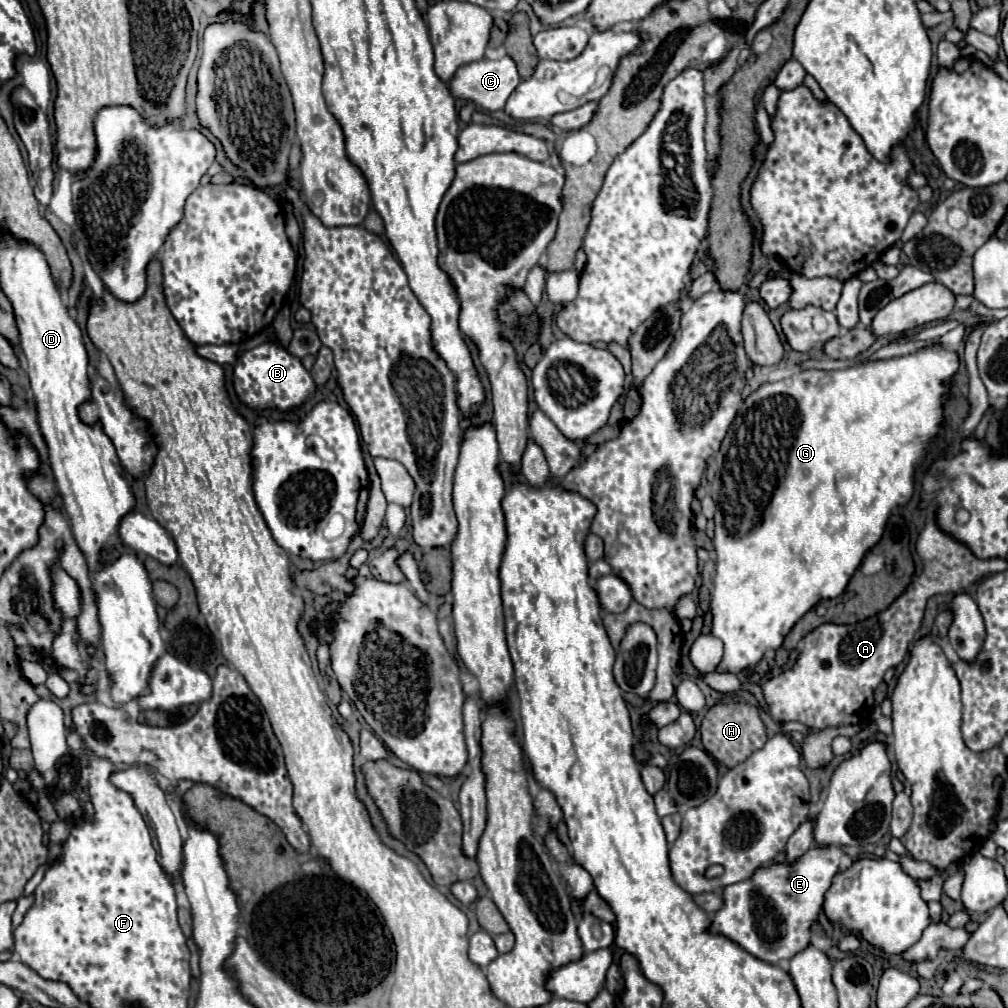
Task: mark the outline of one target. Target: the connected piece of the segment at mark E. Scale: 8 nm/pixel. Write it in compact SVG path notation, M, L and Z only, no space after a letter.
M814 845L804 857L792 863L764 865L748 881L726 885L720 891L724 903L712 915L708 931L724 935L766 963L774 965L782 959L792 959L810 943L810 927L818 919L824 893L830 889L834 873L840 869L840 857L842 849L836 845Z

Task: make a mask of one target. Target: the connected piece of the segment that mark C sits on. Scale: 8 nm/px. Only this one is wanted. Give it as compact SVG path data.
M506 55L498 61L490 61L490 59L480 59L474 61L472 65L462 65L460 73L456 73L456 77L452 77L452 81L448 81L448 91L454 99L462 99L462 101L472 101L474 105L486 109L486 111L498 111L504 107L506 99L510 97L510 93L518 87L520 83L520 75L516 69L516 63Z

